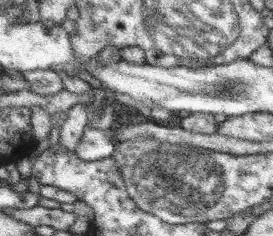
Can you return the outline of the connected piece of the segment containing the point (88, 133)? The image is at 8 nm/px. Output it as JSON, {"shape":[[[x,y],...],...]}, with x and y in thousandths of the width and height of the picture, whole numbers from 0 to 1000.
{"shape":[[[311,538],[267,640],[289,678],[330,686],[407,665],[418,610],[392,555]]]}

